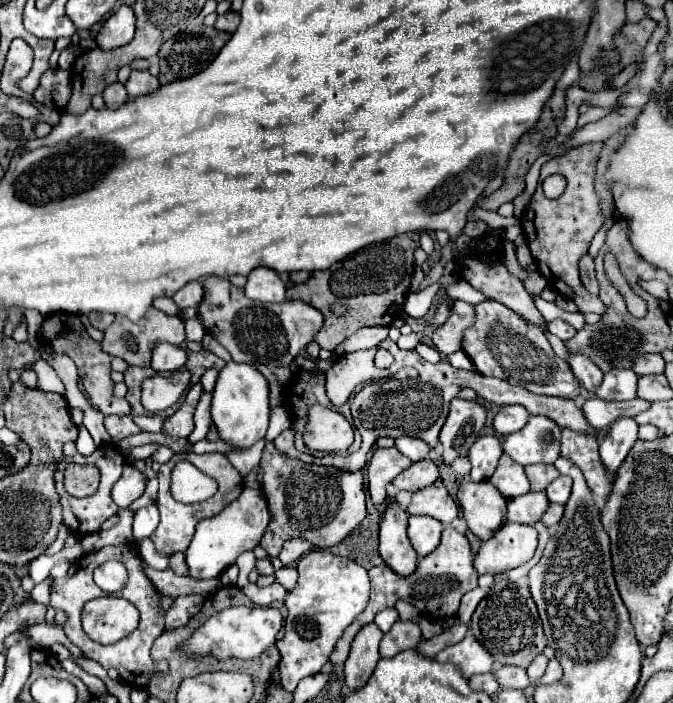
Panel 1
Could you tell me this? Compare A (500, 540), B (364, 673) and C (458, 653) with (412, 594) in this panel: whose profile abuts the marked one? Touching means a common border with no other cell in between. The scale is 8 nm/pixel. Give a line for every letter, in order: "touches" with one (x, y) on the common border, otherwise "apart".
A: touches (474, 567)
B: touches (351, 644)
C: apart

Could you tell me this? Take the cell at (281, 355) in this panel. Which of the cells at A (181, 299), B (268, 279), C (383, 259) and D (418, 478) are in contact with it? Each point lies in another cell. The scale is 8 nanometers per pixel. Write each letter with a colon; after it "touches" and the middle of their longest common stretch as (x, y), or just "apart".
A: touches (203, 291)
B: touches (260, 301)
C: touches (312, 306)
D: apart

